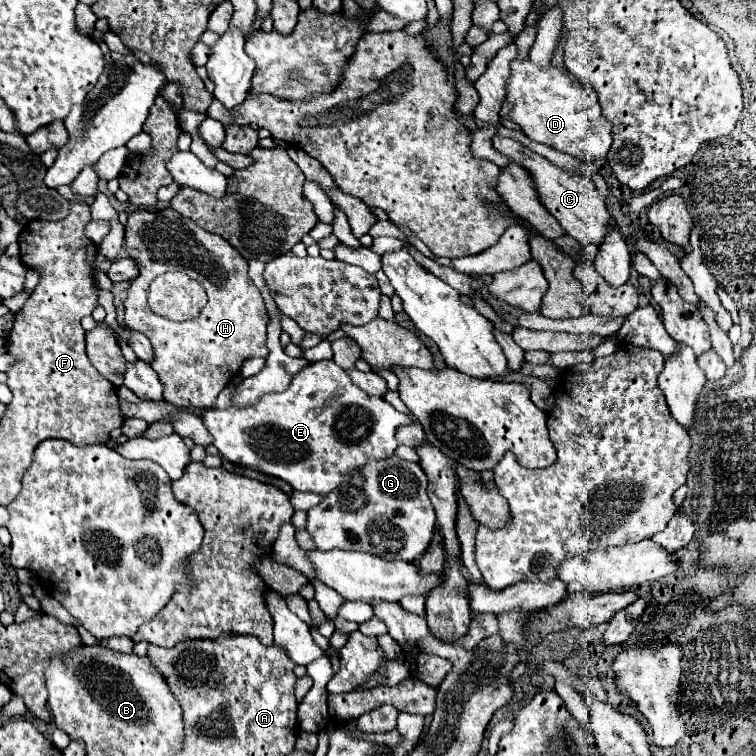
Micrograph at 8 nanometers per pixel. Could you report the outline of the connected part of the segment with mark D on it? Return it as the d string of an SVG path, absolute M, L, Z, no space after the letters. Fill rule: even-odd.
M530 59L522 63L510 63L512 75L508 83L506 101L512 103L510 119L536 143L554 147L556 151L578 157L580 161L596 161L608 155L612 135L608 121L604 121L596 91L586 91L582 85L574 85L556 67L540 69Z

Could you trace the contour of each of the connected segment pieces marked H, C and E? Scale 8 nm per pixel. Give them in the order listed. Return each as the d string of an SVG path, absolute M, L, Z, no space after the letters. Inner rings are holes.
M170 207L154 213L136 209L128 215L126 255L138 261L140 275L128 289L124 323L150 339L154 349L152 369L164 383L164 399L178 407L212 407L218 393L236 377L246 359L268 355L268 311L258 287L248 277L248 261L236 249L230 249L220 235L200 229ZM164 271L188 273L204 285L208 303L202 315L174 323L150 311L146 303L148 285Z
M494 135L492 143L494 143L494 149L498 149L502 155L506 155L510 161L516 161L516 163L524 165L532 173L532 177L534 177L534 181L538 185L538 193L540 193L540 199L542 199L544 207L560 221L560 225L564 227L564 231L570 237L578 239L584 247L586 245L602 245L604 243L604 237L608 235L610 227L614 225L614 219L612 219L612 215L606 209L604 197L600 197L596 185L590 179L566 173L564 169L560 169L554 163L550 163L546 157L530 151L528 147L524 147L516 139Z
M332 359L330 361L316 361L316 363L310 363L302 373L298 373L298 377L294 377L292 385L284 391L284 393L268 393L264 395L256 405L252 407L244 407L244 409L224 409L224 411L218 411L218 409L212 409L204 415L204 425L206 429L210 431L210 435L214 437L214 445L216 449L220 451L220 455L236 465L242 465L242 467L250 467L250 469L256 469L260 473L266 473L266 475L272 475L272 477L278 477L278 479L284 479L286 483L290 483L296 491L314 491L314 493L320 493L320 495L326 495L330 493L332 489L336 489L346 477L352 475L352 471L356 469L362 469L370 459L388 459L394 455L396 447L398 447L398 441L396 441L396 431L398 427L410 423L410 417L406 417L404 413L398 413L390 403L386 403L384 399L380 397L372 397L368 393L364 393L358 385L352 383L352 379L348 377L348 373L344 369L340 369Z

